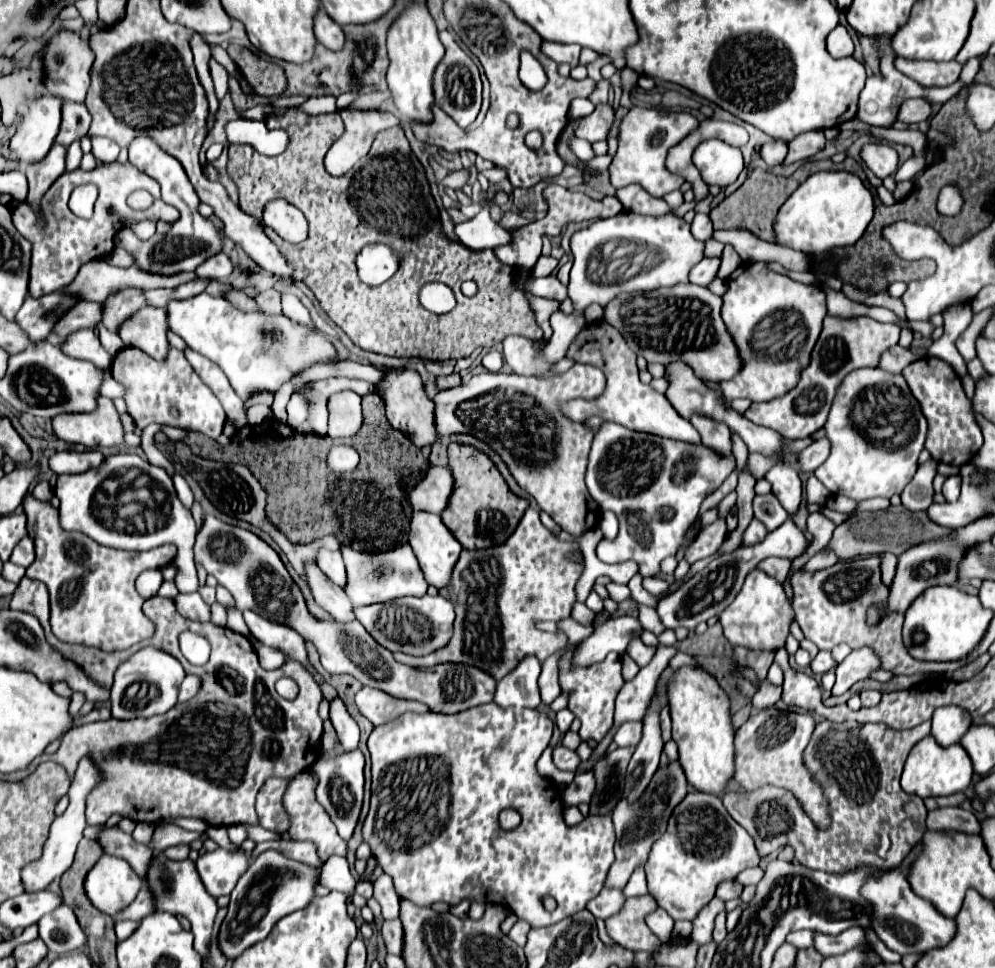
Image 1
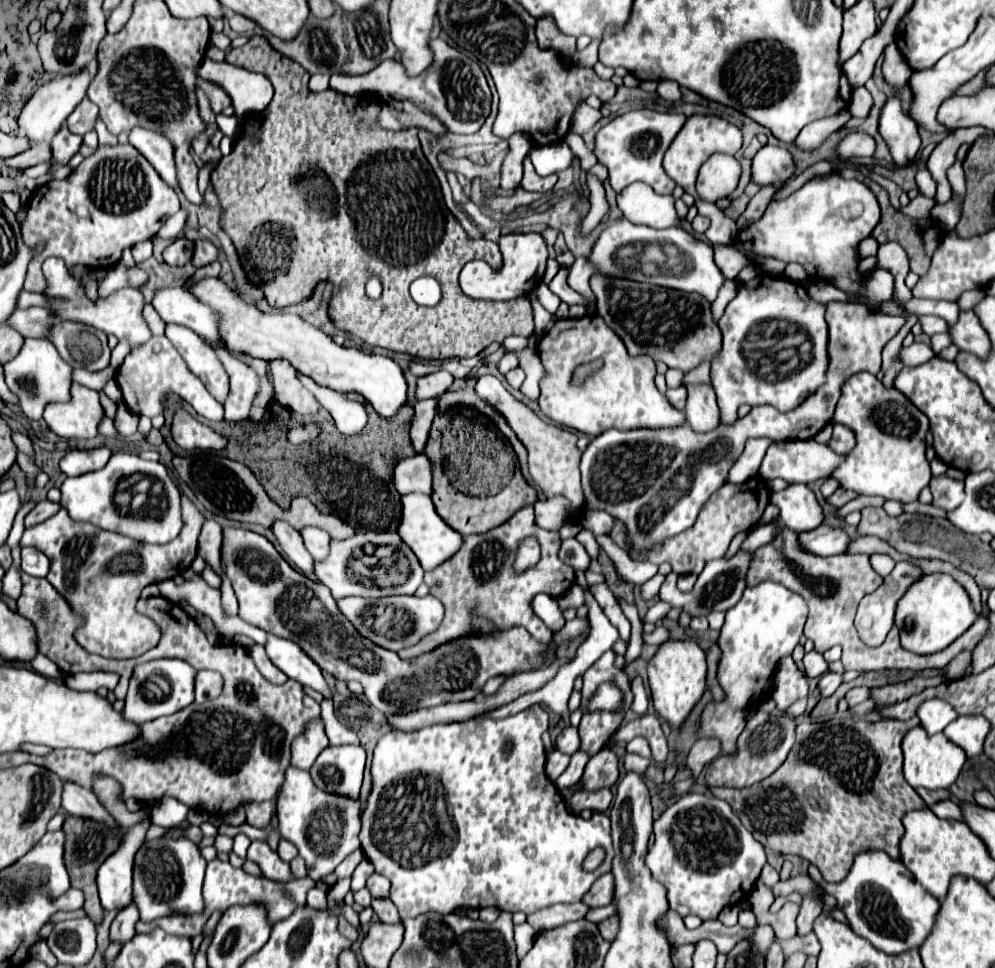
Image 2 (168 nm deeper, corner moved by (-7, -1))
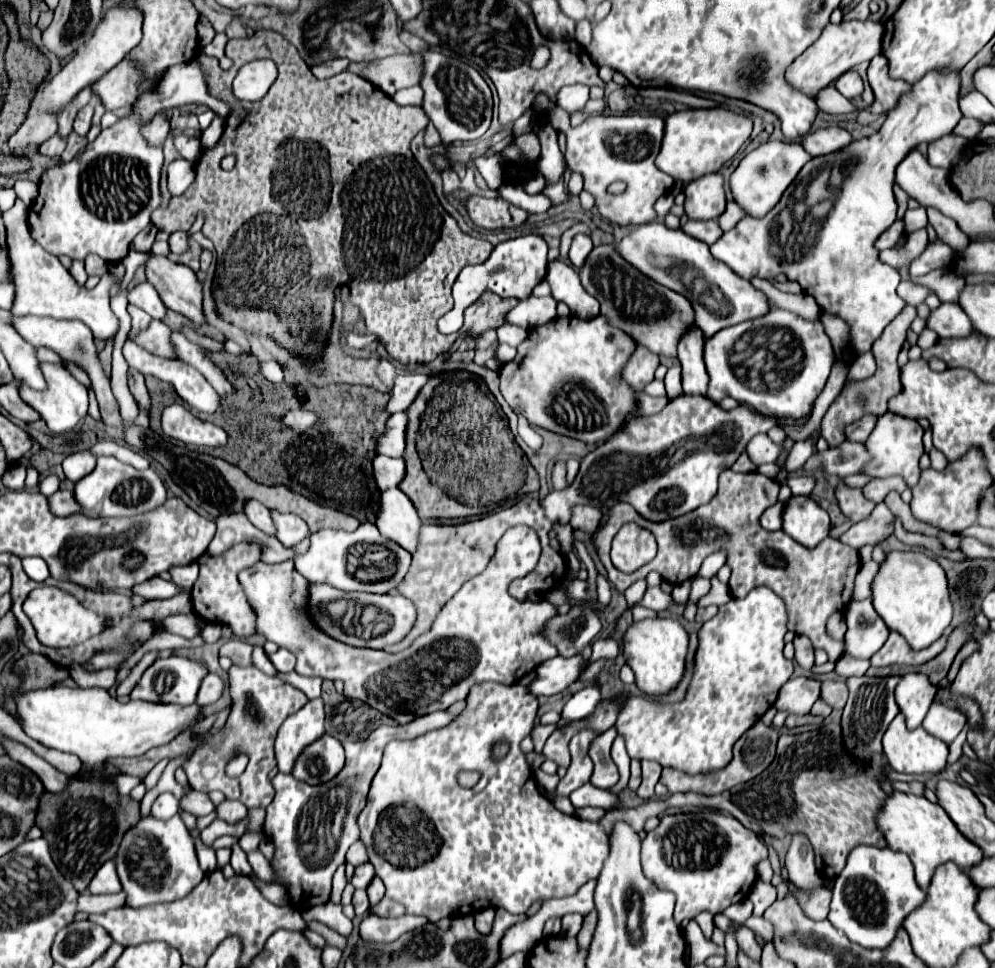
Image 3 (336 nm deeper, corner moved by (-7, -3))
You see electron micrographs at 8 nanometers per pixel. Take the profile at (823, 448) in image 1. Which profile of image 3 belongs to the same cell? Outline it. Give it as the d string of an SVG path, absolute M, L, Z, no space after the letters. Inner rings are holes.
M863 416L861 420L849 424L849 428L847 428L847 440L865 442L869 438L869 434L873 432L875 422L877 422L877 416Z

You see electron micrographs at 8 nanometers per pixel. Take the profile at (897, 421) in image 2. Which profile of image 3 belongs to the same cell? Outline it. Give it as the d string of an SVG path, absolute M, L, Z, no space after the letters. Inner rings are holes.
M885 412L879 416L875 430L867 438L867 448L873 454L873 460L863 468L865 474L875 478L887 478L887 476L903 476L911 488L911 484L917 484L919 476L919 458L923 454L923 428L917 424L917 420L909 420L891 412Z

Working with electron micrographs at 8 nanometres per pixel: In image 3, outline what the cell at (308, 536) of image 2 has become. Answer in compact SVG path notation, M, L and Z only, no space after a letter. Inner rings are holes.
M269 510L271 512L271 520L275 526L275 538L283 544L283 546L295 546L299 540L303 540L309 534L307 524L295 516L295 514L281 514L277 510Z

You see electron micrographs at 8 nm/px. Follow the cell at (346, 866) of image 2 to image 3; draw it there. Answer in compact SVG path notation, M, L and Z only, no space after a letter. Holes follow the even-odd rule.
M341 864L341 866L337 868L337 872L333 874L331 902L335 902L335 904L339 904L339 902L341 902L341 892L343 892L343 888L345 888L345 884L347 884L347 876L345 876L345 864Z

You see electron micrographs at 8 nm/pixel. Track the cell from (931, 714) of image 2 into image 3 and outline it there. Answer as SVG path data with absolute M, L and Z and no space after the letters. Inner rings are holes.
M921 672L903 674L895 686L895 702L905 716L907 728L921 726L929 704L933 702L937 688L929 682L929 678Z

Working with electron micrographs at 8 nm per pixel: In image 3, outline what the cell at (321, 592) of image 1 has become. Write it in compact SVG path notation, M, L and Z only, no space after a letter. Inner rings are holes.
M247 500L245 506L243 506L243 514L249 518L249 522L253 526L257 526L259 530L273 536L273 520L269 520L269 510L261 502Z

